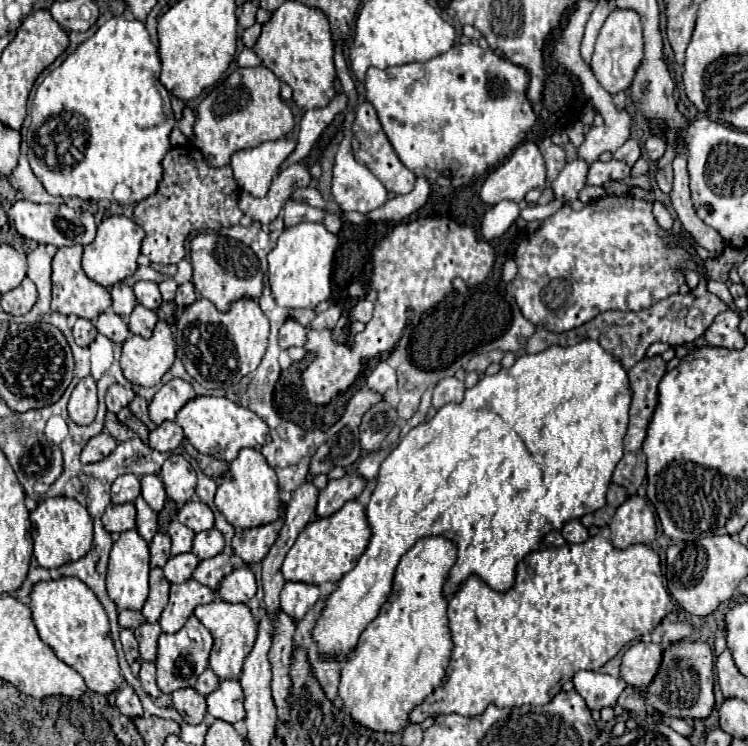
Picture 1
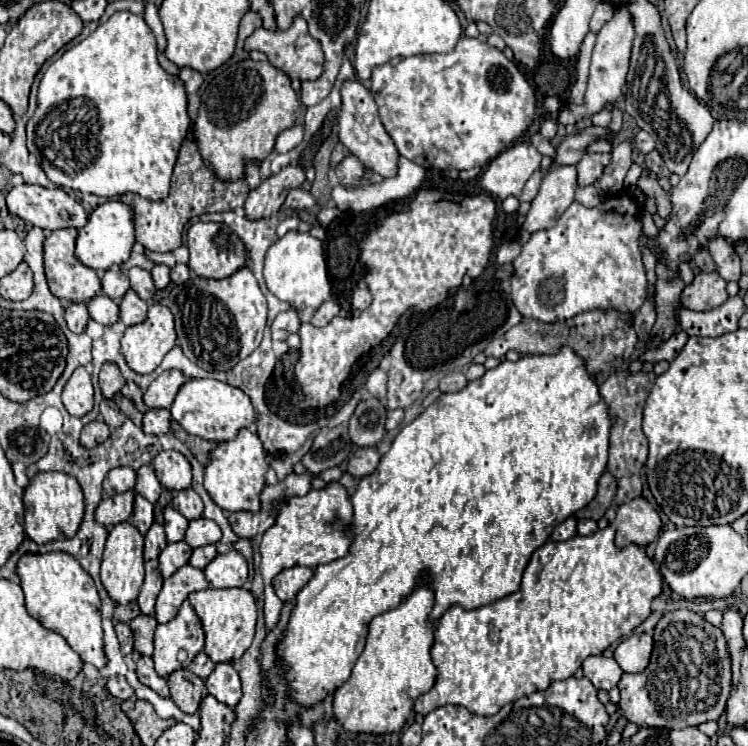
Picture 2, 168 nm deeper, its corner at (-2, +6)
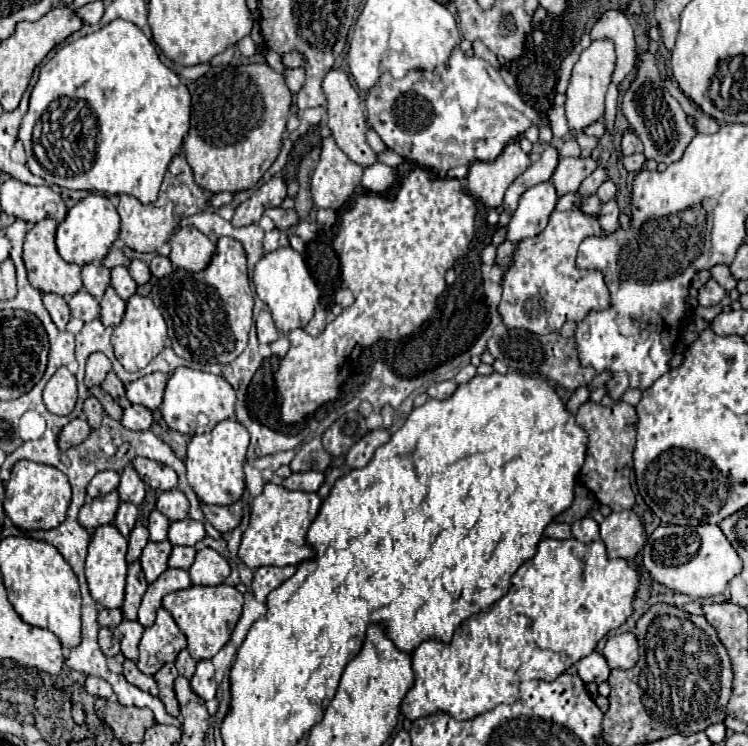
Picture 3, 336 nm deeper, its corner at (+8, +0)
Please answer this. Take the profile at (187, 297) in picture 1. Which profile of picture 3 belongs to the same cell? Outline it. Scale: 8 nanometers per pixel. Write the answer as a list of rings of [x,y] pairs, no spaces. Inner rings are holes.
[[[154,256],[154,260],[150,262],[150,272],[160,278],[160,276],[168,276],[168,272],[172,272],[172,262],[164,256]]]

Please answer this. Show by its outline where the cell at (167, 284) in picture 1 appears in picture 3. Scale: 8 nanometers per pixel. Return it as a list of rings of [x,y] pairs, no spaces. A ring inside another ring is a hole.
[[[132,260],[132,264],[130,264],[130,274],[132,274],[132,278],[142,286],[142,284],[146,284],[146,282],[150,282],[150,268],[148,268],[148,264],[146,262],[142,262],[142,260]]]

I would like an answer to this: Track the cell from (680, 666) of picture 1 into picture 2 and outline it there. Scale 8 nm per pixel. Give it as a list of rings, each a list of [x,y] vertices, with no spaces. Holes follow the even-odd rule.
[[[692,610],[666,612],[654,628],[650,664],[638,674],[622,674],[620,714],[640,728],[688,728],[718,720],[732,688],[732,664],[720,628]]]

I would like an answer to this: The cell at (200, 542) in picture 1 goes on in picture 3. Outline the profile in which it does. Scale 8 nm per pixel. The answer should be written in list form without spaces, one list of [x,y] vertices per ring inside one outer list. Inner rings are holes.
[[[192,518],[172,522],[168,530],[168,540],[172,546],[196,546],[206,538],[206,530],[202,522],[196,522]]]

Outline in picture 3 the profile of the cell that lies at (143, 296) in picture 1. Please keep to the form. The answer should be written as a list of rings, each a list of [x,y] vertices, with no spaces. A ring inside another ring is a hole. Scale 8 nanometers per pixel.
[[[122,266],[112,268],[112,286],[122,300],[130,300],[136,294],[136,288],[138,288],[138,284],[130,276],[128,268],[122,268]]]

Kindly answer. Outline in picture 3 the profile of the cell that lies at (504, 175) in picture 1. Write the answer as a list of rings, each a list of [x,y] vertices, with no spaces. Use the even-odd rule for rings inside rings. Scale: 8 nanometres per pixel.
[[[518,142],[506,144],[494,162],[474,162],[466,176],[468,192],[490,208],[502,206],[508,186],[530,166],[530,158]]]

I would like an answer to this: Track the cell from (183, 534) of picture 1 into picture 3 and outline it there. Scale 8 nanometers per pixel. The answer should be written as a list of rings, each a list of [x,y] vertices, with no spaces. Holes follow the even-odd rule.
[[[152,510],[150,518],[148,518],[148,532],[150,532],[150,540],[152,542],[164,542],[168,538],[168,528],[170,528],[170,520],[158,512]]]

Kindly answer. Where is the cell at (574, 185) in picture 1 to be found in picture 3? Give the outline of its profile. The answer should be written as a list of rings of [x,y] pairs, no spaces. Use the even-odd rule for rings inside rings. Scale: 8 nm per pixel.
[[[550,180],[528,188],[522,194],[520,204],[508,224],[508,240],[518,242],[522,238],[538,236],[548,226],[548,220],[556,208],[556,202],[558,202],[558,196]]]

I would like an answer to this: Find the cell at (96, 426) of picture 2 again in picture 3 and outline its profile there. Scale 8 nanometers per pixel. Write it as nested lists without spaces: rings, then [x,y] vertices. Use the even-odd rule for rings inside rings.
[[[80,416],[80,418],[72,420],[68,426],[64,426],[64,430],[60,432],[60,438],[58,438],[58,446],[62,452],[66,452],[68,448],[82,444],[88,436],[90,436],[90,426],[88,426],[86,418]]]

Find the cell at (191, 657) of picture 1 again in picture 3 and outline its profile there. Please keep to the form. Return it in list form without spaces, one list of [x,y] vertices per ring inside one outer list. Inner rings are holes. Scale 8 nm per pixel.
[[[160,608],[154,626],[146,628],[144,636],[140,640],[138,668],[144,674],[156,674],[166,664],[166,658],[160,654],[160,650],[170,642],[174,644],[176,652],[186,648],[186,636],[180,632],[172,614],[164,608]]]

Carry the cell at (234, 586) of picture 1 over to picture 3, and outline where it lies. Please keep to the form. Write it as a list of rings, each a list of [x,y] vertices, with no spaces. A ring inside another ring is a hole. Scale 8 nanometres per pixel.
[[[212,548],[198,550],[192,568],[188,570],[192,584],[196,586],[218,586],[230,576],[230,564]]]

